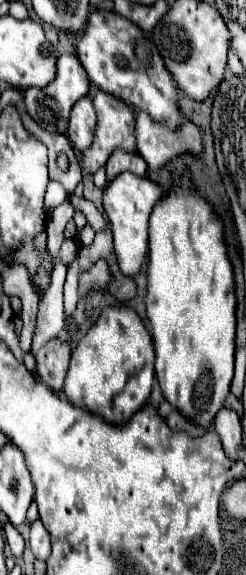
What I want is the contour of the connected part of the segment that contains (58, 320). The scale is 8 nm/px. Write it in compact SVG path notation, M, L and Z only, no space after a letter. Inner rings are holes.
M55 262L55 270L51 274L51 284L47 292L41 296L37 324L33 332L33 346L31 352L37 354L37 350L47 344L49 340L57 338L57 334L63 330L63 284L65 284L67 266L63 262Z

